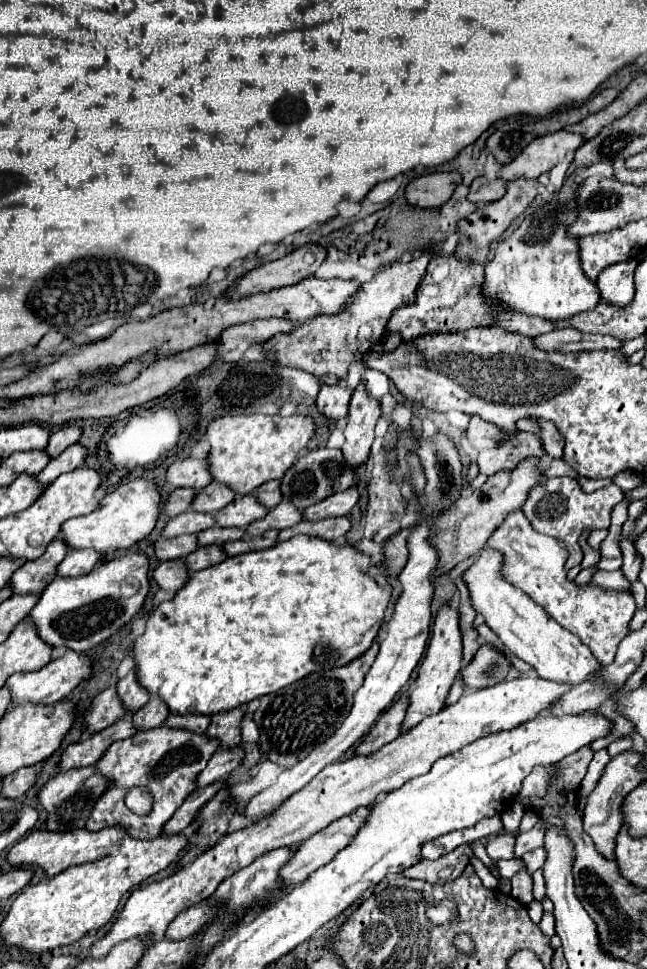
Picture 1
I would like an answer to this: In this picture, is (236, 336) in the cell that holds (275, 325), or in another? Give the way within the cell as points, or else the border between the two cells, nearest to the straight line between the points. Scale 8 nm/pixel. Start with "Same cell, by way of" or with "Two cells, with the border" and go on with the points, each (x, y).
Same cell, by way of (255, 333)

